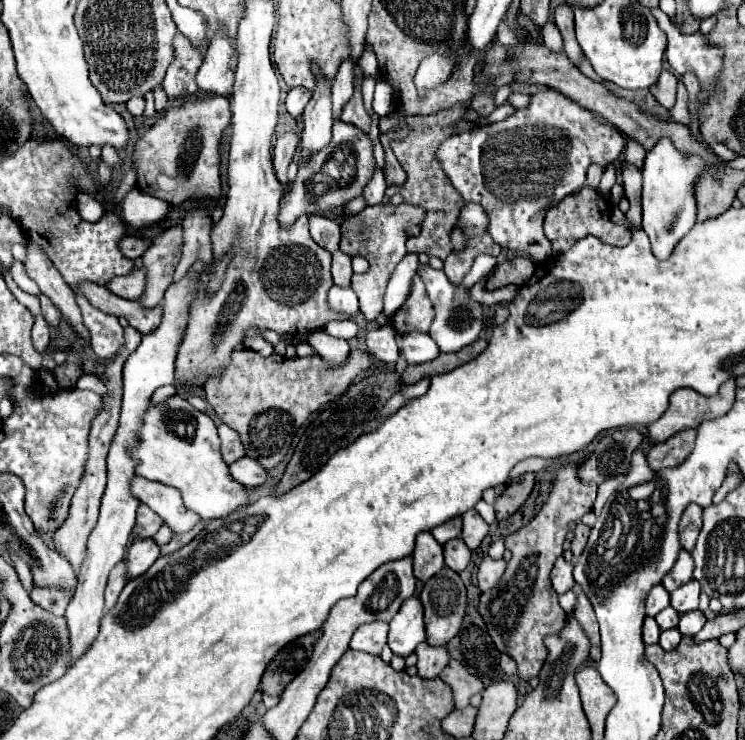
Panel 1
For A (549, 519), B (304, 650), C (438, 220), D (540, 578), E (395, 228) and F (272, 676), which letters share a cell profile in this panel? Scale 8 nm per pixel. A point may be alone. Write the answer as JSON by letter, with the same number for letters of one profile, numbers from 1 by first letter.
{"A":1,"B":2,"C":3,"D":1,"E":4,"F":2}

